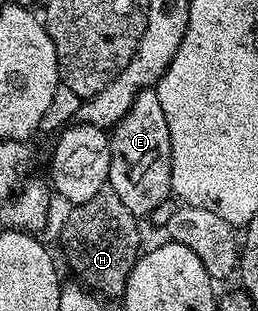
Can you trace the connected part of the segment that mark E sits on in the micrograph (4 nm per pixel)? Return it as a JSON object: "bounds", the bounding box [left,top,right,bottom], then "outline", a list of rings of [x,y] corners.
{"bounds":[107,89,173,216],"outline":[[[143,89],[133,97],[131,108],[112,127],[109,147],[111,168],[107,185],[115,190],[131,213],[149,216],[153,209],[170,197],[173,189],[171,136],[167,132],[167,116],[163,116],[163,104],[159,104],[156,89]]]}

